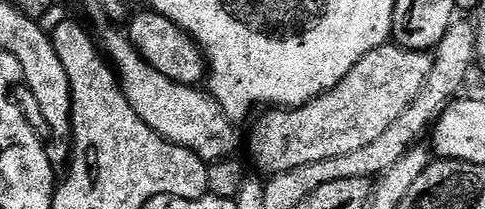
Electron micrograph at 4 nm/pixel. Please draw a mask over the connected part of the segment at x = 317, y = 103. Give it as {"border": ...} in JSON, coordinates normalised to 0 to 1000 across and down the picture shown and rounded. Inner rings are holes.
{"border":[[[796,206],[773,244],[748,263],[732,321],[699,402],[682,416],[682,435],[662,445],[631,502],[612,522],[563,512],[522,598],[513,636],[513,732],[530,785],[528,823],[538,837],[590,828],[608,818],[608,799],[633,799],[633,780],[666,780],[666,761],[691,761],[707,742],[724,742],[724,722],[742,722],[748,703],[765,703],[831,531],[847,512],[852,478],[872,435],[880,378],[889,359],[893,273],[866,234],[831,234],[816,206]]]}

